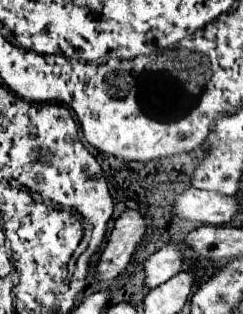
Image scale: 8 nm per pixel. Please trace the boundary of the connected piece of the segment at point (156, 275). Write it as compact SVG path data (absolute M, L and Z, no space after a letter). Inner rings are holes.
M169 243L157 253L149 255L147 261L143 263L143 269L145 269L143 289L145 291L155 289L167 279L171 279L173 275L177 275L181 271L181 263L183 263L183 255L175 243Z

